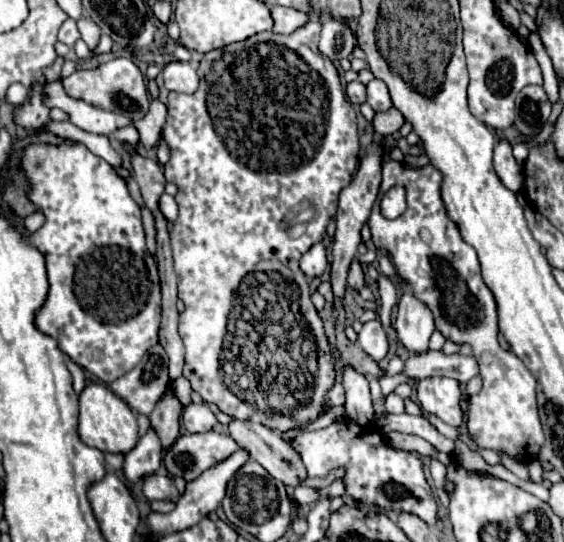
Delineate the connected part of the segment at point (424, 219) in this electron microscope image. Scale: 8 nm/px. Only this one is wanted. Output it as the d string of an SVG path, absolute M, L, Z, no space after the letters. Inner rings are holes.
M385 161L379 199L373 205L369 227L375 247L391 253L399 275L433 311L435 327L447 339L455 343L469 343L473 347L473 355L483 377L481 391L471 395L467 401L467 431L475 445L481 449L507 453L523 463L533 461L545 443L535 399L537 381L523 361L511 351L501 349L497 341L497 305L493 293L481 279L481 267L475 249L463 241L457 225L445 211L441 199L441 173L433 165L411 169L405 163ZM393 185L405 187L407 211L389 221L381 215L379 201Z

